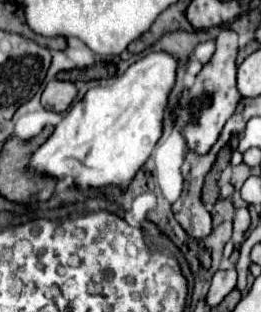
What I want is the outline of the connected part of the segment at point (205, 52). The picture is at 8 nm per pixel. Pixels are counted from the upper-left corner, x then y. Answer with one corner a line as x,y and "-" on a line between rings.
205,41
205,43
199,43
199,45
195,45
195,51
193,51
193,55
195,55
195,57
201,61
201,63
207,63
207,61
211,59
213,51
215,51
215,43
213,43
213,41

